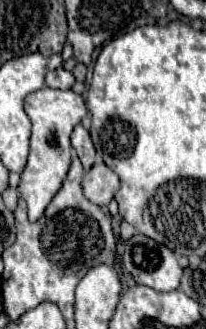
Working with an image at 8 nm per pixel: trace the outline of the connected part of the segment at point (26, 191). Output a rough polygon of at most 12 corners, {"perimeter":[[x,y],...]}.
{"perimeter":[[71,89],[25,99],[33,123],[19,193],[37,221],[71,163],[71,131],[87,115]]}

